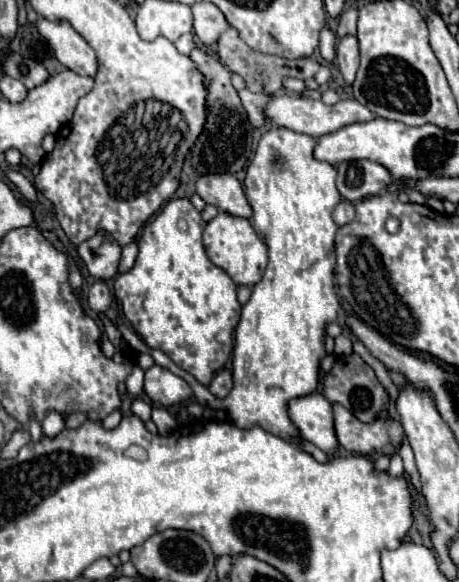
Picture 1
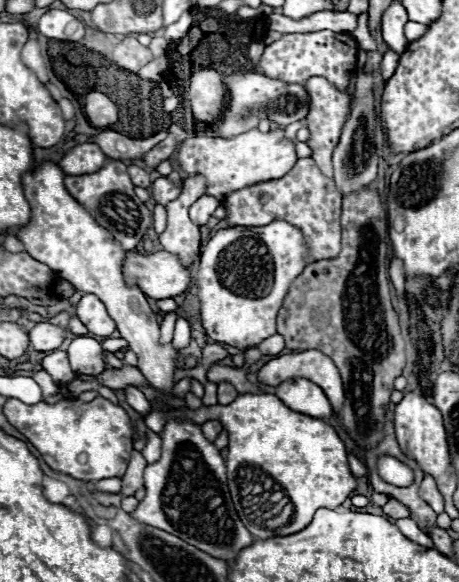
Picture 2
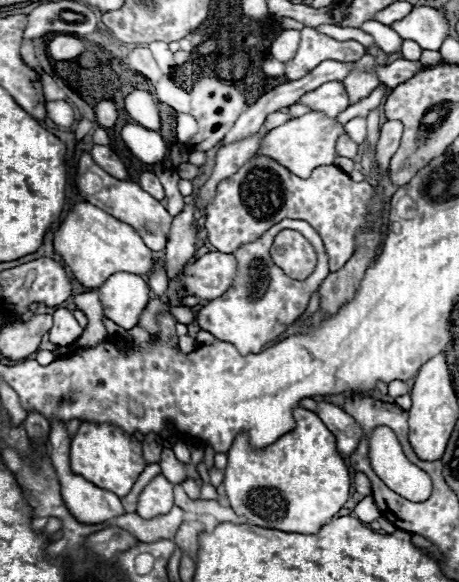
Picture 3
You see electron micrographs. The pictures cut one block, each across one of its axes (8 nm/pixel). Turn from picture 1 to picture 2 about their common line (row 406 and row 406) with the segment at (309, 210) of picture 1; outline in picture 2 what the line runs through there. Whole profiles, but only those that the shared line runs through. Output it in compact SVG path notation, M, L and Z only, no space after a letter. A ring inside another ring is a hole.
M240 394L232 404L222 406L202 406L198 412L184 410L187 418L181 418L181 408L165 415L153 411L144 417L144 422L149 429L159 434L168 418L190 419L198 425L208 420L222 422L224 430L228 432L228 488L232 494L232 502L236 512L248 532L254 538L270 538L270 536L288 536L306 528L318 508L338 508L356 488L356 478L348 468L348 454L346 446L336 434L336 430L318 418L310 418L306 414L298 414L290 410L278 396L274 394Z

